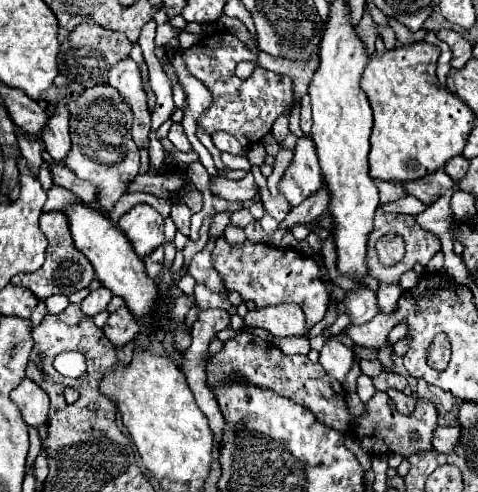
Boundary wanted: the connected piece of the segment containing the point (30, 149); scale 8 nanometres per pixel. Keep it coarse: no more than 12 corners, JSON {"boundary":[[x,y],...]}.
{"boundary":[[16,134],[20,154],[28,168],[38,174],[42,164],[40,136],[28,140],[28,134]]}

